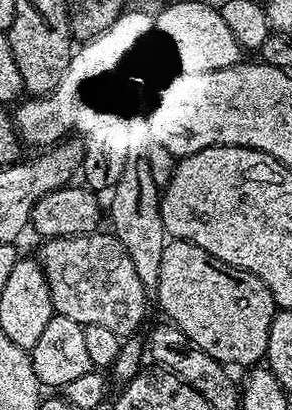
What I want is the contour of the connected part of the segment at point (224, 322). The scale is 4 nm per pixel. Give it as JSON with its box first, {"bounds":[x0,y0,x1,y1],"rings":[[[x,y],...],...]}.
{"bounds":[155,240,275,368],"rings":[[[180,240],[166,241],[163,248],[163,260],[159,263],[159,288],[155,302],[161,305],[168,321],[184,332],[190,342],[195,343],[207,356],[226,367],[245,366],[253,368],[262,361],[267,352],[271,324],[275,313],[273,294],[269,286],[246,270],[229,266],[223,260],[211,256],[206,250],[200,250],[195,244]]]}

